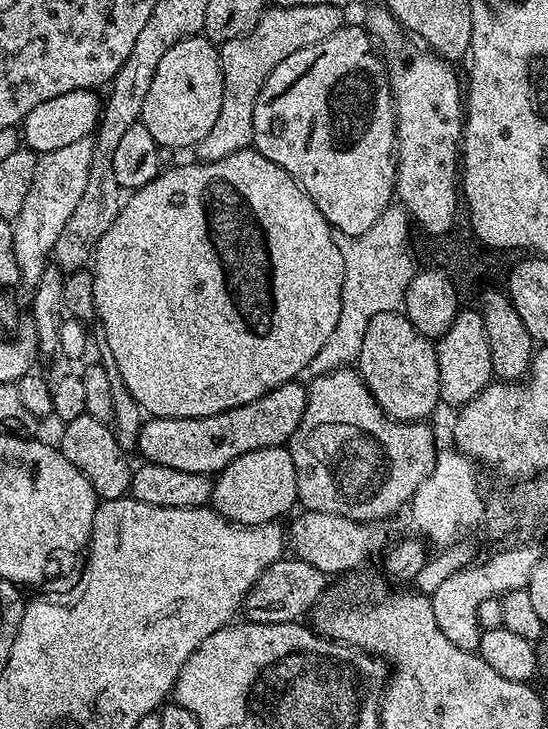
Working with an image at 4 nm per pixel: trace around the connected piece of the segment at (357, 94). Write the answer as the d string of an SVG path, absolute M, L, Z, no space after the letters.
M363 27L339 28L330 38L290 54L290 58L285 58L284 61L278 62L278 66L274 66L274 70L266 78L266 82L258 94L258 102L254 106L252 144L256 151L261 152L266 158L270 158L270 162L282 166L282 170L286 170L286 174L290 174L290 178L296 180L296 185L309 196L314 202L314 206L318 206L318 210L326 218L326 222L341 237L351 238L366 234L366 230L370 230L370 226L374 226L374 222L378 222L380 215L393 203L396 190L396 120L387 69L384 67L377 49L373 46L371 37Z

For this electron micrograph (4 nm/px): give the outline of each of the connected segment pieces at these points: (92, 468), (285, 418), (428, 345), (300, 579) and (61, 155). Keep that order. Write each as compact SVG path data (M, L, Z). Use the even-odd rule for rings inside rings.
M90 415L74 418L74 422L63 425L58 447L61 454L70 458L82 474L86 474L86 482L96 491L100 500L123 500L129 495L132 486L133 465L128 465L129 453L118 446L118 438L114 438L111 427L105 421Z
M289 382L262 394L262 398L254 402L246 402L246 406L231 408L222 414L202 418L154 416L145 419L138 452L150 464L190 470L190 474L219 474L223 468L230 466L230 462L234 462L234 458L250 450L287 445L294 430L298 430L298 422L302 422L307 401L307 387L300 382Z
M403 311L374 314L366 326L366 338L362 338L362 350L358 357L358 371L364 385L378 402L378 406L394 420L424 422L440 404L440 379L438 378L438 358L436 345L427 340L408 321Z
M295 558L276 560L260 575L246 594L242 609L243 619L253 624L299 621L311 613L329 584L329 577L325 576L322 570L318 570L318 566L310 566L310 562L302 562Z
M79 139L59 150L45 152L37 159L34 181L26 194L25 205L11 223L15 262L18 264L20 279L27 287L34 287L40 274L49 265L58 236L86 190L92 162L91 139Z

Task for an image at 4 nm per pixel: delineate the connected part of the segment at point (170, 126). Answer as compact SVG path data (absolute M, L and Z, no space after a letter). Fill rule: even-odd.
M203 34L174 42L174 46L166 50L162 62L158 62L154 78L150 78L150 90L146 93L146 102L142 102L140 123L150 130L157 145L192 150L202 138L206 138L206 134L210 134L218 110L222 110L222 70L217 45Z

